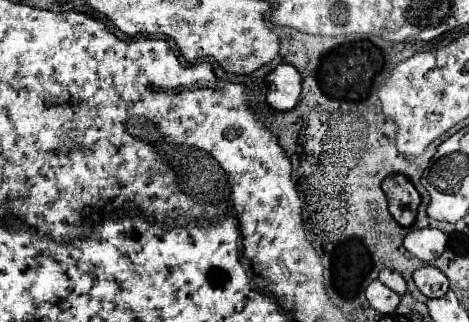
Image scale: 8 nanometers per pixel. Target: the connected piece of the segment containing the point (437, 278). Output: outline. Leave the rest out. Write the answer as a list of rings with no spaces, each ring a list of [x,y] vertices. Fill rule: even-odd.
[[[421,267],[413,273],[413,281],[417,289],[425,297],[441,297],[449,289],[449,279],[435,267]]]

